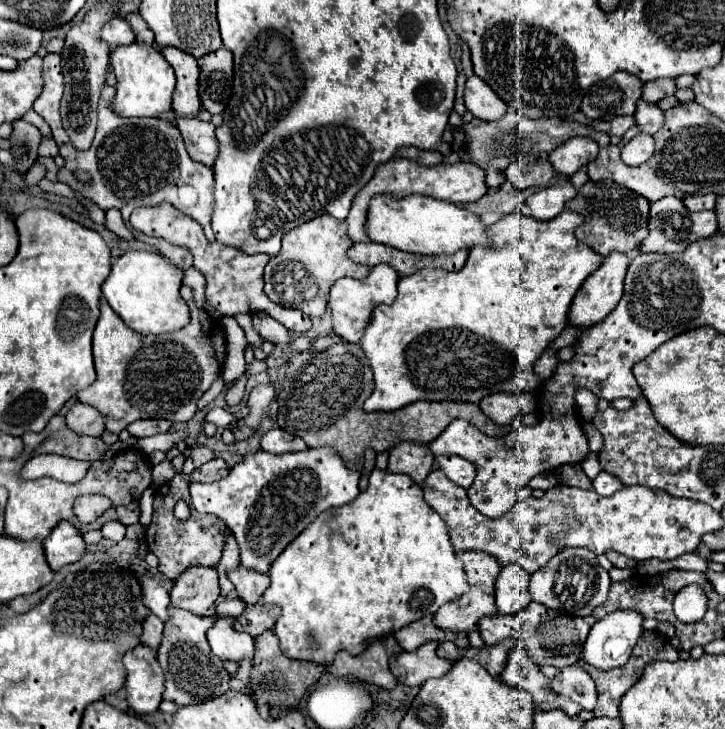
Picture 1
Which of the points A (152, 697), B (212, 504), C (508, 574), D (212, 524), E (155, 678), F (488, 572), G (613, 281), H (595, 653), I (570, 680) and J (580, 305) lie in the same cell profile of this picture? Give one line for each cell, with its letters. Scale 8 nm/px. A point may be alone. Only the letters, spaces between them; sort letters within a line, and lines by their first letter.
A E
B
C
D
F
G J
H
I

